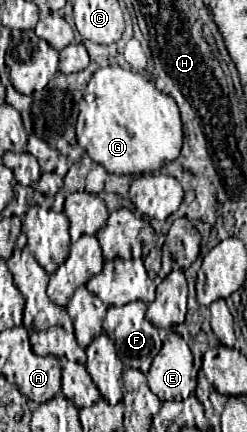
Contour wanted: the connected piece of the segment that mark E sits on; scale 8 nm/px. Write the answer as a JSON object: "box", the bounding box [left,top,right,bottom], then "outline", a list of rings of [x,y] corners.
{"box":[148,332,198,402],"outline":[[[172,332],[148,370],[150,390],[162,402],[188,398],[197,387],[198,370],[193,368],[193,355],[188,344],[180,334]]]}

